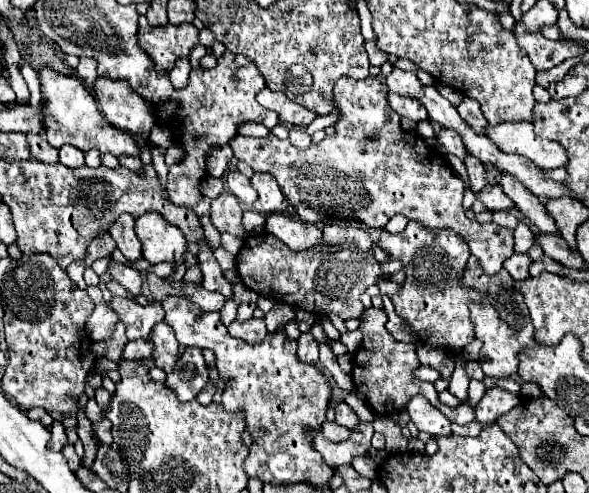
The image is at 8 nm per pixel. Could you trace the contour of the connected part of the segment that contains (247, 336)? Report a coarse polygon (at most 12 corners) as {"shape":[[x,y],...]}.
{"shape":[[264,319],[232,321],[232,337],[258,343],[266,337]]}

